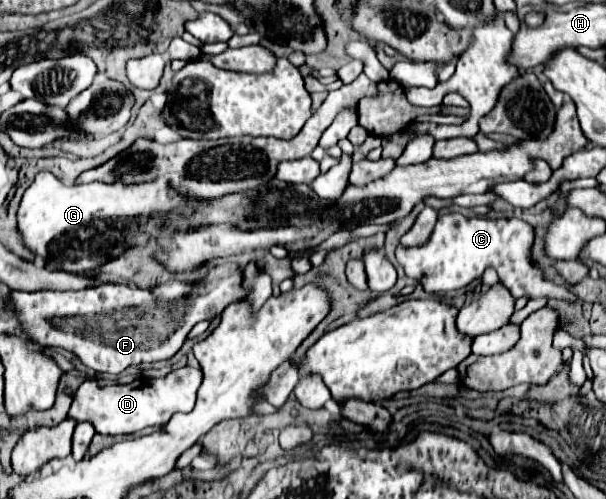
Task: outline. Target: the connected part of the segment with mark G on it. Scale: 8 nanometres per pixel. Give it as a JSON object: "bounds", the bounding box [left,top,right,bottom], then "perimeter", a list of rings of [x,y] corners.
{"bounds":[17,100,587,272],"perimeter":[[[567,100],[557,110],[553,132],[543,140],[519,140],[503,150],[475,152],[451,160],[431,158],[423,164],[395,166],[387,176],[365,186],[347,184],[339,200],[321,200],[309,184],[287,184],[277,178],[271,178],[263,188],[253,192],[233,192],[217,200],[197,200],[179,194],[165,178],[155,178],[143,184],[91,182],[65,186],[51,172],[39,172],[35,182],[23,194],[17,222],[25,244],[37,256],[51,256],[51,262],[57,264],[59,270],[87,272],[107,264],[129,248],[145,246],[151,238],[173,238],[173,234],[181,230],[187,232],[191,226],[197,228],[203,224],[231,222],[241,230],[315,226],[333,228],[335,232],[353,230],[363,224],[389,224],[407,216],[427,196],[449,200],[461,194],[485,194],[499,182],[521,180],[529,170],[533,170],[535,160],[545,160],[551,170],[557,170],[569,154],[579,152],[585,144],[587,138],[579,128],[575,104]]]}

